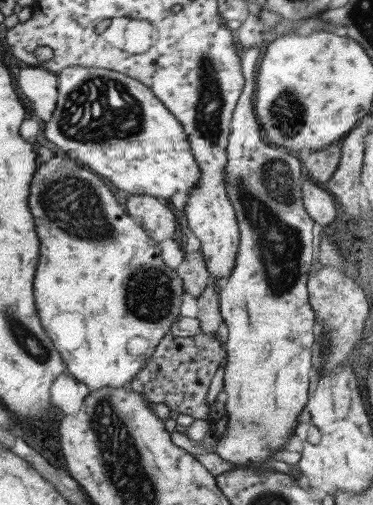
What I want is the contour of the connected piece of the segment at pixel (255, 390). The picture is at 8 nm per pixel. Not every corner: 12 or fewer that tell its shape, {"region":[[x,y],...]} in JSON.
{"region":[[256,121],[227,137],[238,249],[219,287],[232,469],[284,450],[315,333],[300,163]]}

